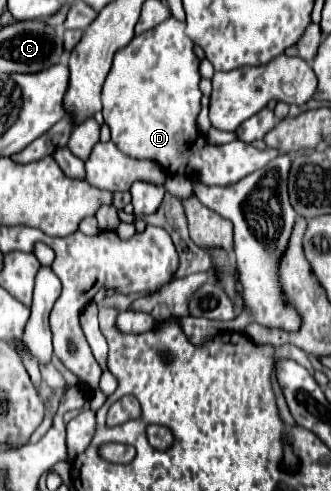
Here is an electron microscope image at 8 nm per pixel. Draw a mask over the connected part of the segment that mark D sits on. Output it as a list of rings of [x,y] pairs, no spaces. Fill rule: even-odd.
[[[170,16],[166,22],[154,26],[152,30],[146,30],[146,32],[134,36],[126,48],[120,48],[114,54],[112,70],[108,72],[108,78],[102,88],[104,122],[110,126],[112,142],[118,146],[118,150],[122,150],[124,154],[128,154],[132,158],[154,160],[170,174],[184,174],[184,176],[196,174],[200,182],[210,184],[210,186],[212,184],[218,184],[218,186],[234,184],[234,182],[242,180],[244,176],[248,176],[250,172],[266,166],[280,152],[274,148],[258,150],[252,144],[246,144],[240,140],[234,140],[234,142],[222,144],[222,146],[212,146],[198,132],[196,116],[200,112],[200,98],[202,98],[202,92],[198,88],[200,60],[194,56],[194,52],[192,52],[194,44],[190,42],[190,38],[186,38],[184,28],[186,28],[184,22],[178,22]]]

